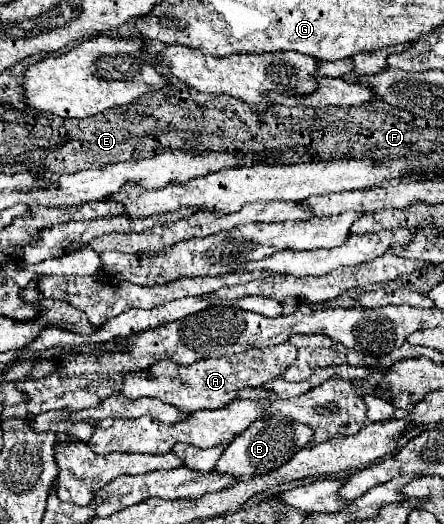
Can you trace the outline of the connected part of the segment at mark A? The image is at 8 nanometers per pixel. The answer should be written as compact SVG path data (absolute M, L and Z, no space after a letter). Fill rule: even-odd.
M279 344L267 350L245 350L241 354L233 354L229 358L209 358L209 360L199 360L193 362L191 366L183 366L183 364L175 364L171 360L159 360L153 366L143 370L141 374L127 374L127 380L123 382L121 394L125 398L141 398L141 396L149 396L149 398L157 398L161 402L167 402L171 406L175 406L177 410L181 410L183 414L191 414L195 410L215 410L215 408L223 408L227 402L231 402L237 394L239 388L245 386L263 386L265 382L281 376L289 364L293 364L297 354L297 348L293 348L291 344Z

